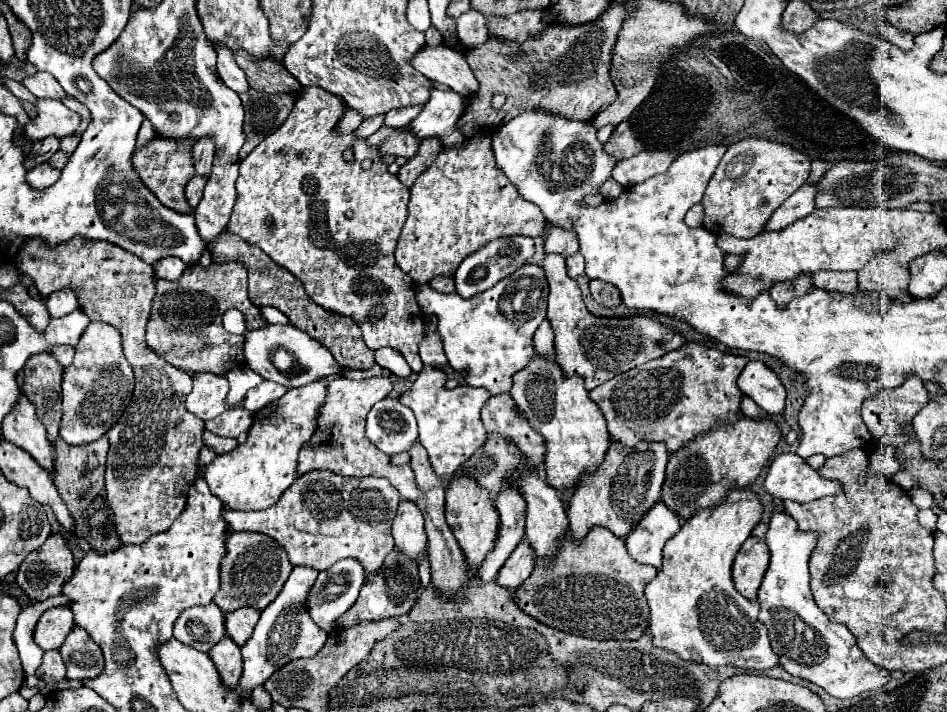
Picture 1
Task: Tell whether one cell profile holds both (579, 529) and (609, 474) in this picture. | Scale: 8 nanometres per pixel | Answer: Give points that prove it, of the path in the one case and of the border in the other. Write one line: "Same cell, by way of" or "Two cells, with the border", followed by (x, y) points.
Same cell, by way of (580, 503)

